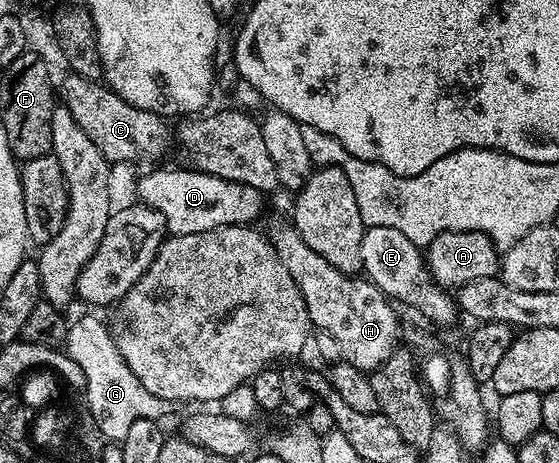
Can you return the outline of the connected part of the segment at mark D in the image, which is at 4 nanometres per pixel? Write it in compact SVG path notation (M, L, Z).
M153 167L149 174L146 177L141 177L137 181L137 193L142 202L152 207L155 211L159 211L164 219L165 219L165 227L166 230L172 236L178 237L179 235L195 235L199 231L211 231L212 229L218 229L219 227L227 227L228 225L247 225L252 226L254 224L253 221L257 216L261 213L261 208L264 207L266 198L262 195L259 190L255 187L247 187L246 185L240 185L239 183L235 183L234 181L228 181L227 179L219 179L215 175L211 175L210 173L203 173L199 169L195 169L192 167L184 167L185 169L157 169L161 167Z

